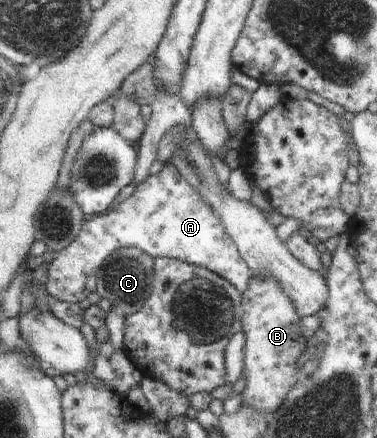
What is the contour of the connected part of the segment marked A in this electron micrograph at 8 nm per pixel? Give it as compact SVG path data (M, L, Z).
M169 162L160 173L147 176L113 211L84 220L75 241L47 263L48 279L43 287L59 301L78 304L96 291L95 273L103 261L125 246L142 249L152 258L168 257L208 269L224 277L240 294L252 276L219 216Z

